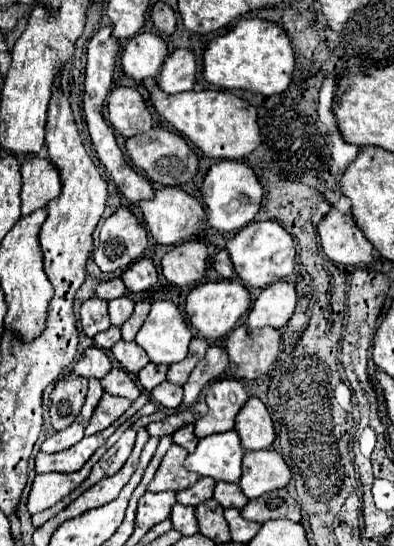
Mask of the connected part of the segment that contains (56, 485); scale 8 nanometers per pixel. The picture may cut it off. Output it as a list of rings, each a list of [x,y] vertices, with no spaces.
[[[120,426],[114,436],[104,444],[100,446],[100,450],[96,450],[96,454],[82,466],[84,470],[78,470],[76,474],[36,474],[34,482],[32,482],[32,490],[28,494],[28,502],[26,502],[26,508],[30,514],[38,514],[50,506],[54,506],[56,502],[60,502],[62,498],[66,498],[72,490],[76,490],[92,472],[92,466],[102,458],[102,454],[120,438],[120,434],[126,430],[128,426]]]

